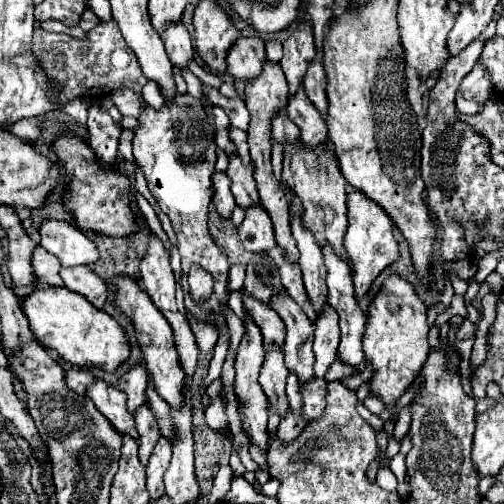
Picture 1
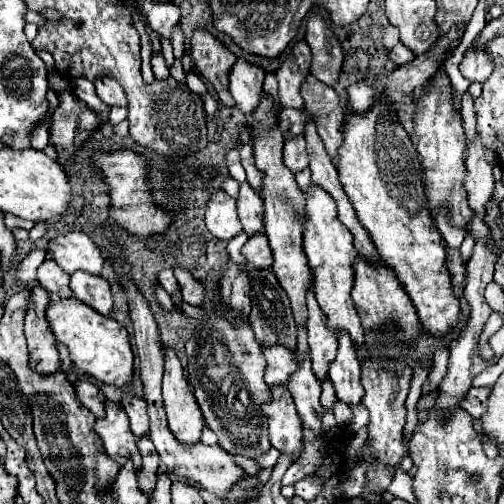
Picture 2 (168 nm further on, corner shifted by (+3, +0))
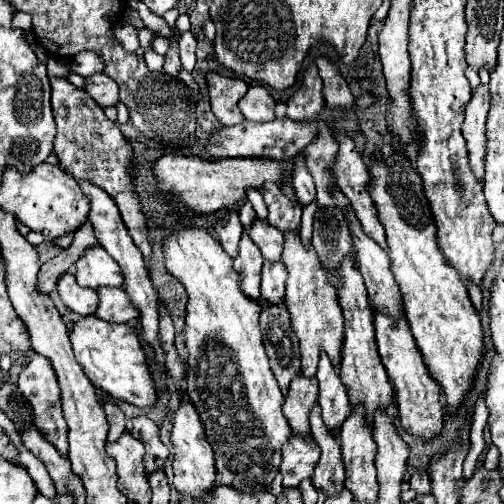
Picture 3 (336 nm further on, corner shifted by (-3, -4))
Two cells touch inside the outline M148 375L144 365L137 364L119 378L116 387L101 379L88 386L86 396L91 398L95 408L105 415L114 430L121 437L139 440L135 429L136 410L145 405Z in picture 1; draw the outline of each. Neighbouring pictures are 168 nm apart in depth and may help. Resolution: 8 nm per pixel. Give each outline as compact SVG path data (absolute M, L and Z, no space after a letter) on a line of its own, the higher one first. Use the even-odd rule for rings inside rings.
M137 364L119 378L116 388L126 394L126 406L130 414L135 415L136 410L145 405L148 375L144 365Z
M96 379L91 386L88 386L86 396L91 398L95 408L105 415L111 427L121 437L139 440L139 434L135 429L134 415L127 410L125 393L101 379Z

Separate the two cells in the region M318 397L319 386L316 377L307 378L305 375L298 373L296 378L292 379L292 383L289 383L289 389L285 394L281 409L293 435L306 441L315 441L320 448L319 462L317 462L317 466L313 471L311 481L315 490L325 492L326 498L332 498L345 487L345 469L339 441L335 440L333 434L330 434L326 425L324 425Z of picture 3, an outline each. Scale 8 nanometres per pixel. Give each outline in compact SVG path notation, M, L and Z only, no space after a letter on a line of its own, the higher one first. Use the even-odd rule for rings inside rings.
M298 373L289 383L285 394L283 407L284 417L291 427L293 435L306 441L313 441L309 427L309 413L315 403L318 403L319 386L316 377L307 378Z
M319 403L309 413L309 427L313 441L320 448L320 458L311 476L313 487L325 492L326 498L336 496L345 487L345 469L339 441L335 440L324 425Z

